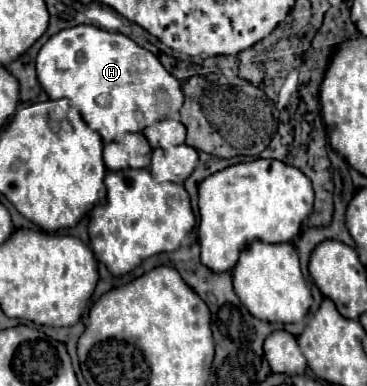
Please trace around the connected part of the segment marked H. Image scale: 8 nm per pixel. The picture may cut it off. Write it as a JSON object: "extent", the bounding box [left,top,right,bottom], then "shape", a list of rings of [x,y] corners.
{"extent":[37,26,183,142],"shape":[[[73,26],[51,36],[37,54],[37,78],[51,100],[69,98],[81,112],[83,120],[101,134],[103,142],[123,140],[127,132],[141,132],[145,126],[177,116],[183,104],[183,92],[179,82],[163,68],[159,58],[121,32],[103,30],[97,26]]]}

